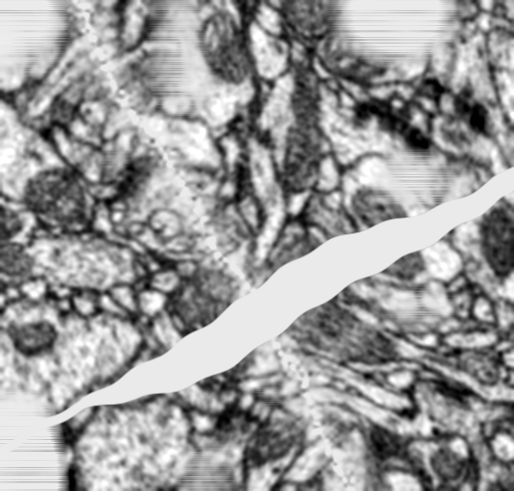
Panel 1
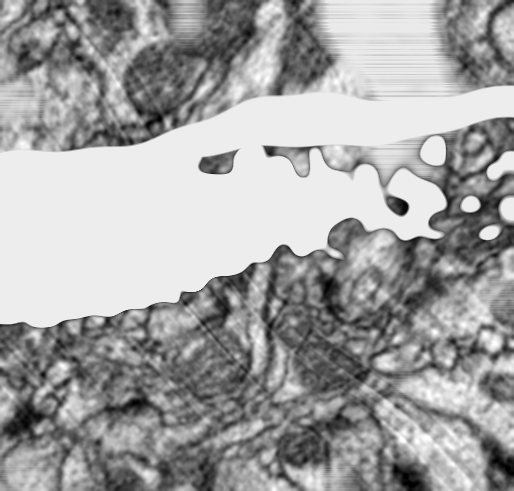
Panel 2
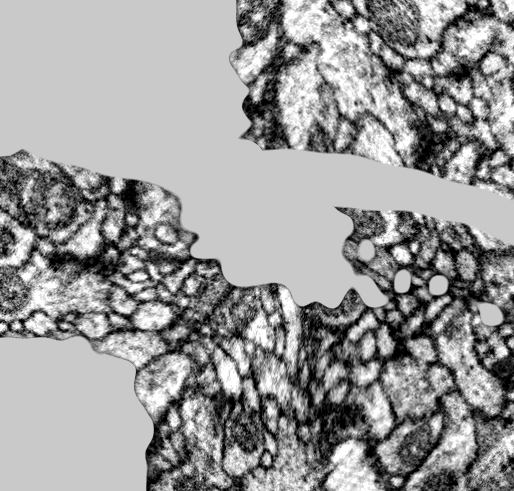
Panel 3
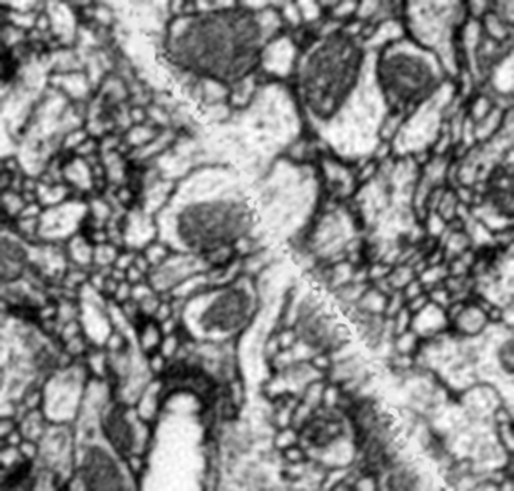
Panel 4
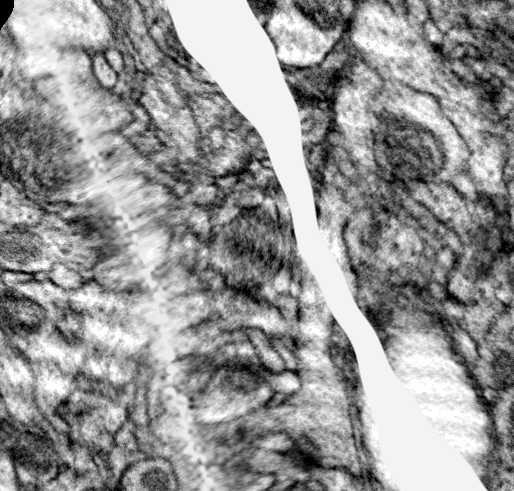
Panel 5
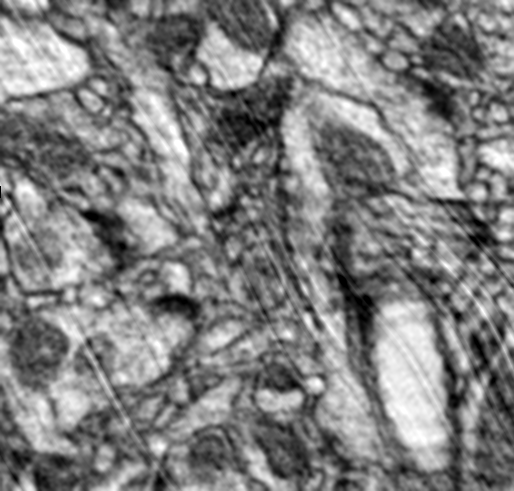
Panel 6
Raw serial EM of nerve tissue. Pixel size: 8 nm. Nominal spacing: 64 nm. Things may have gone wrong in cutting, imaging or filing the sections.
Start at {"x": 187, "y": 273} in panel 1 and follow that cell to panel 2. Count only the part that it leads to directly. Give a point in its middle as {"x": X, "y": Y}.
{"x": 336, "y": 338}

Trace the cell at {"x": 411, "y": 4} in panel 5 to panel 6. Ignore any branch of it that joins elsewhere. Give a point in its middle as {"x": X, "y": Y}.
{"x": 347, "y": 16}

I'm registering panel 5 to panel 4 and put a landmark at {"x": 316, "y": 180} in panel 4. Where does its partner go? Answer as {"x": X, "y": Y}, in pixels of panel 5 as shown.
{"x": 339, "y": 81}

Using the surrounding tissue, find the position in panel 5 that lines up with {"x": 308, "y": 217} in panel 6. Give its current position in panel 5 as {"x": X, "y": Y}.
{"x": 346, "y": 187}

